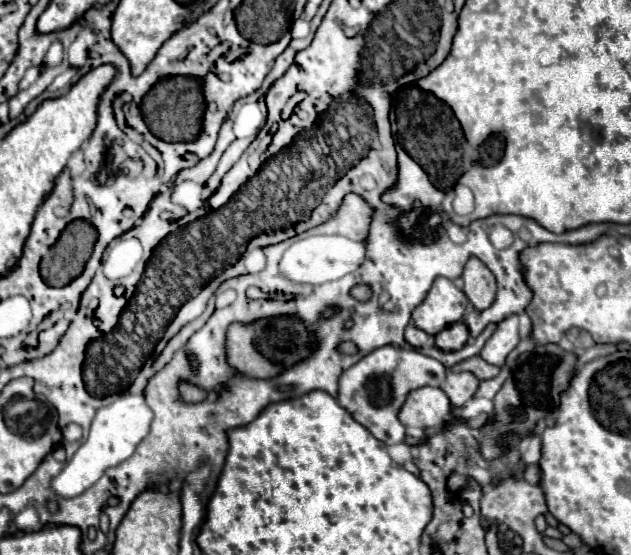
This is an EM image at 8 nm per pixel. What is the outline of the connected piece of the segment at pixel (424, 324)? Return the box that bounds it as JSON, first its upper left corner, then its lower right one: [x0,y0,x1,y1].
[412,278,468,336]

